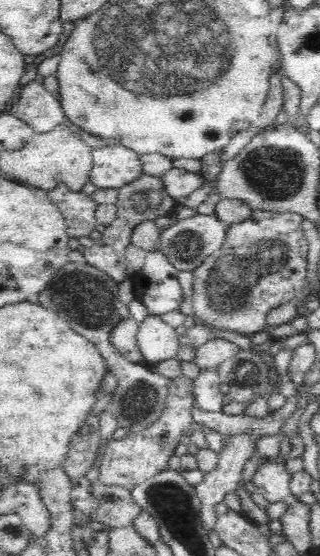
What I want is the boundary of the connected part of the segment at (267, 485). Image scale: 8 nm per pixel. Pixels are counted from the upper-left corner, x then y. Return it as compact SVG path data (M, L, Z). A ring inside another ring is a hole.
M265 461L264 464L258 466L251 482L256 486L256 492L269 503L284 501L290 495L291 474L286 464Z

